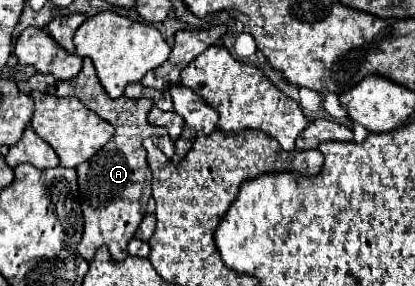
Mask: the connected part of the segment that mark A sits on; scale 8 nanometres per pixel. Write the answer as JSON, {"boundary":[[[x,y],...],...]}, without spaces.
{"boundary":[[[87,57],[83,59],[83,69],[77,77],[69,81],[57,81],[53,87],[47,89],[47,93],[55,97],[77,97],[83,101],[87,109],[91,109],[93,113],[97,113],[99,117],[103,117],[115,127],[113,139],[107,145],[103,145],[89,161],[75,167],[77,185],[83,199],[81,209],[83,209],[83,221],[85,221],[83,239],[77,245],[77,251],[85,261],[91,261],[95,255],[95,249],[99,249],[101,245],[107,245],[113,259],[123,261],[129,255],[127,243],[135,235],[135,229],[141,223],[141,219],[145,217],[145,207],[141,199],[150,198],[152,194],[152,173],[147,167],[147,153],[141,141],[143,137],[169,137],[169,135],[165,133],[165,129],[149,125],[147,113],[153,107],[151,101],[147,99],[133,101],[127,97],[111,99],[101,87],[101,83],[97,81],[93,63]]]}

